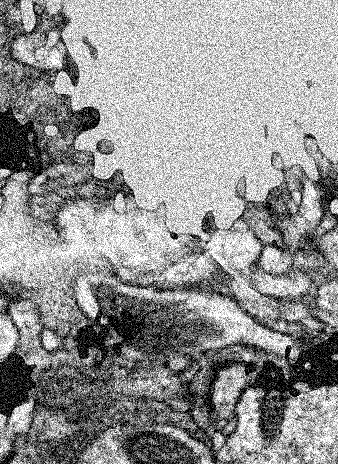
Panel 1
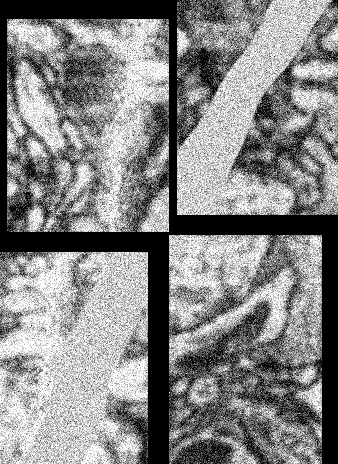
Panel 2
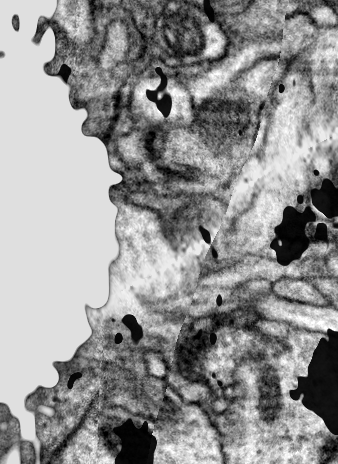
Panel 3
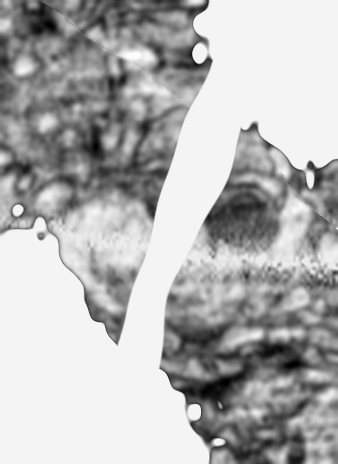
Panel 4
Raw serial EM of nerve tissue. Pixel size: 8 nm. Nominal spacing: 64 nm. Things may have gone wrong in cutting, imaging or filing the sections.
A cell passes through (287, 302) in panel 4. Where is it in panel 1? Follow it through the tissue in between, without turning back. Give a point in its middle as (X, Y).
(273, 260)

